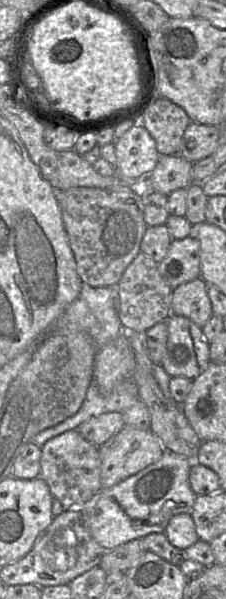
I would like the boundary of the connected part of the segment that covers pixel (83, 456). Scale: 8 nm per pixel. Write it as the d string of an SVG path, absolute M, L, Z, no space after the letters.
M70 430L49 439L41 450L40 477L64 510L90 505L102 490L98 446L85 440L77 430Z

